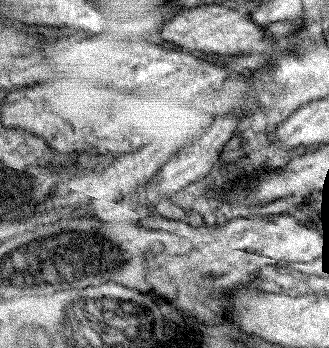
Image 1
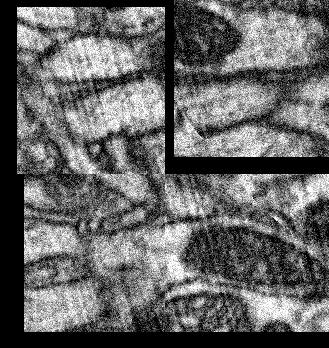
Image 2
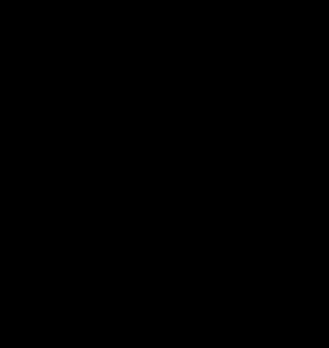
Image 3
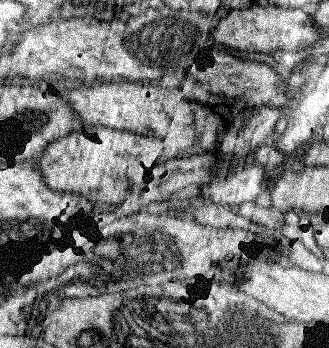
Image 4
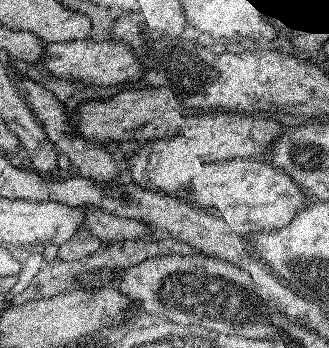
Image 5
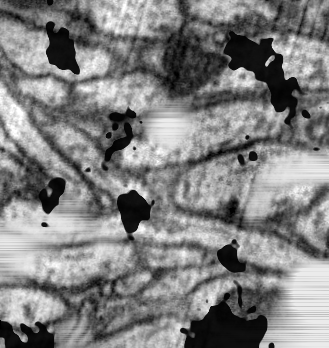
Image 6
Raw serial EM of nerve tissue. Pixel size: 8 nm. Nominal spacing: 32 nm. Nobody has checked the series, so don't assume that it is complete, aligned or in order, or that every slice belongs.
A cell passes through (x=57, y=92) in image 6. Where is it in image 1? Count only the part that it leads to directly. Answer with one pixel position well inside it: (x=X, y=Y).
(x=288, y=6)

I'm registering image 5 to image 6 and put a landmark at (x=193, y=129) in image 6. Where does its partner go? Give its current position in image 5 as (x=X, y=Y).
(x=162, y=106)

